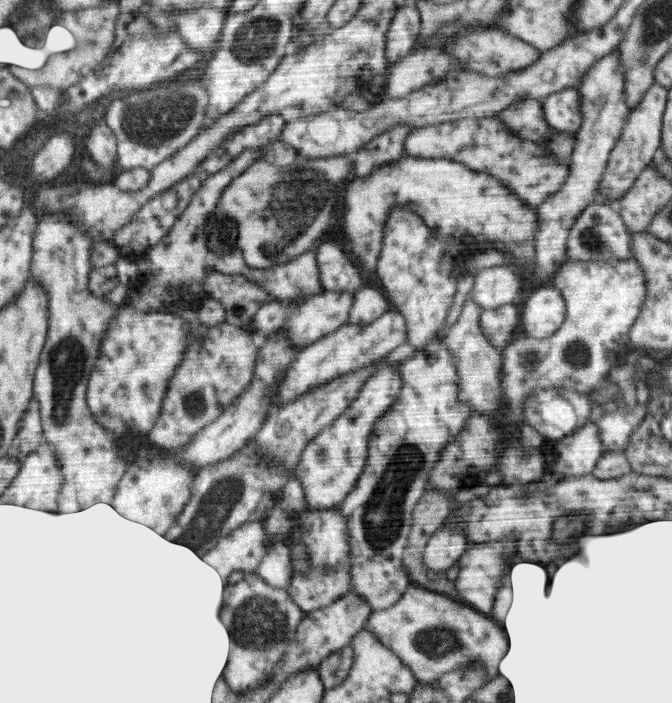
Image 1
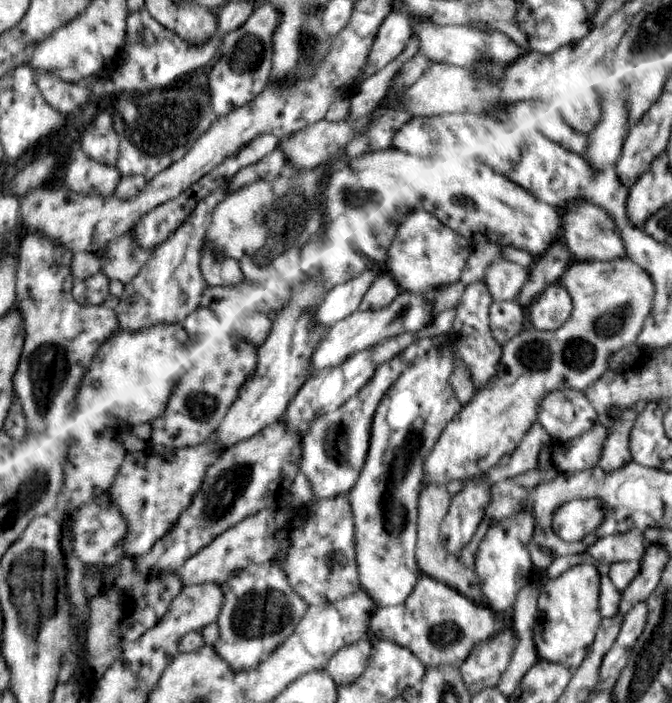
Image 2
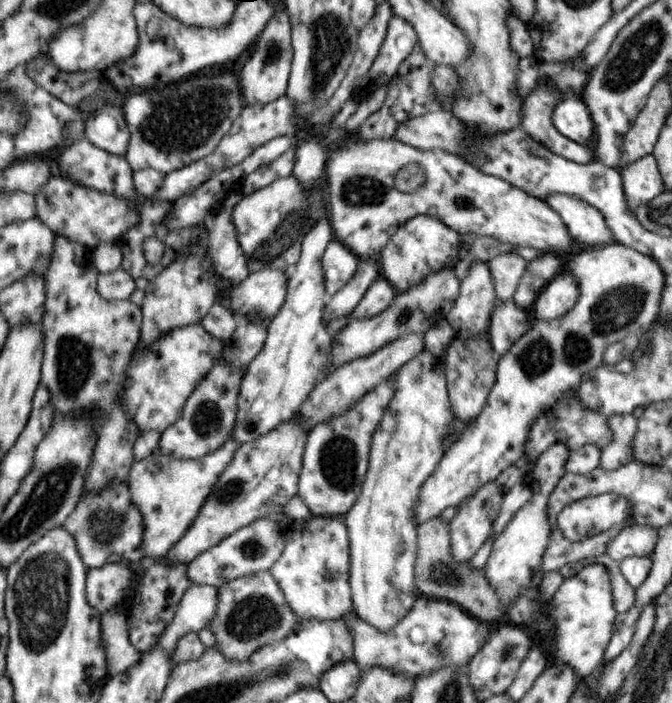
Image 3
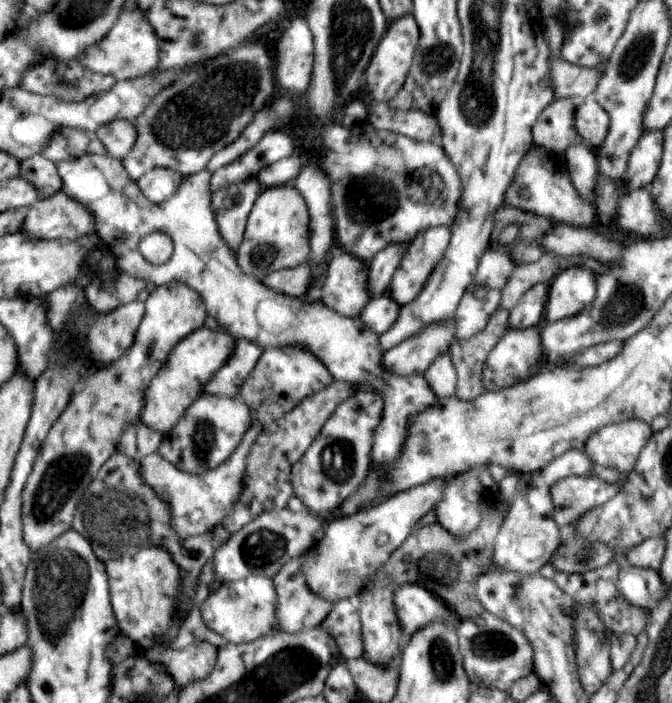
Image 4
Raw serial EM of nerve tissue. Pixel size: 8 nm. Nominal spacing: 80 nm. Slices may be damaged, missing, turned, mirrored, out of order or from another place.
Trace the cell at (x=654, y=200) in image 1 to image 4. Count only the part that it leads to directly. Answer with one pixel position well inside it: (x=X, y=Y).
(x=645, y=160)

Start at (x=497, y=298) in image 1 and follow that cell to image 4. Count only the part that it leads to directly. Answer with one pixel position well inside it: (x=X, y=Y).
(x=524, y=277)

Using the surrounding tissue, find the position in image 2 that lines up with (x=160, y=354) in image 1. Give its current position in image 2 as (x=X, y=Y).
(x=145, y=361)

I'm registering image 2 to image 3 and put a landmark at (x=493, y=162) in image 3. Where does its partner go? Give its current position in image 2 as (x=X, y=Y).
(x=502, y=159)

